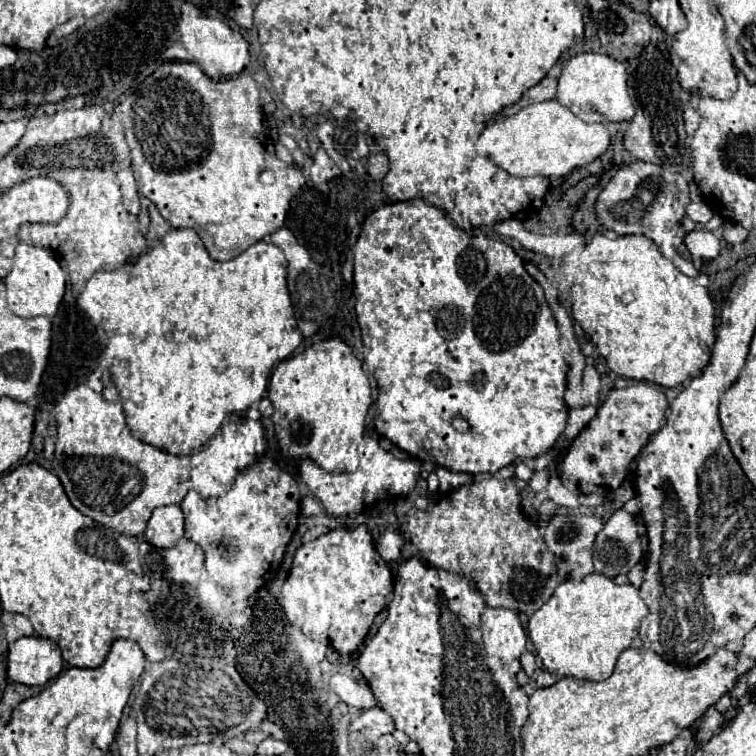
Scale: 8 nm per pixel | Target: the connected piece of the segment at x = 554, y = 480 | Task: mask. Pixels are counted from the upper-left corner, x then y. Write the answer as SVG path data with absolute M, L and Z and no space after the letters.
M551 477L549 481L549 487L547 487L547 493L549 493L549 499L559 505L559 507L567 507L567 509L573 509L573 507L579 507L579 501L575 495L571 495L569 491L565 491L565 487L561 485L559 477Z

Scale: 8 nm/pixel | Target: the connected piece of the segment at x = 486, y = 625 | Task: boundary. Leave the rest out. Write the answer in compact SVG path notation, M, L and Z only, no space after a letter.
M503 607L483 609L483 643L485 651L503 663L519 659L527 649L527 633L515 611Z

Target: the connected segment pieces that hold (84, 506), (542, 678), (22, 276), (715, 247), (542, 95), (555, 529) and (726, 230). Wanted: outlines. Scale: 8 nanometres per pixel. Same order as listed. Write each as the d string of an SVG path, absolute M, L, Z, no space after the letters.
M77 385L71 391L65 391L63 395L57 397L54 411L57 419L57 443L55 443L53 473L61 481L61 487L69 497L69 503L79 513L85 513L97 523L117 533L135 535L135 537L143 535L143 531L147 529L153 509L161 505L179 505L191 489L205 499L225 495L227 489L233 485L233 481L241 475L241 471L255 465L259 457L267 453L267 445L269 445L267 431L259 421L251 421L243 415L235 415L215 433L215 437L199 453L179 457L135 439L125 425L121 405L105 401L87 385Z
M545 669L535 673L535 683L537 683L537 687L549 687L549 685L555 685L559 679L561 679L559 675L553 675L553 673L545 671Z
M17 245L17 255L15 255L15 265L11 273L5 277L7 285L7 305L17 317L39 317L39 315L53 315L57 311L57 305L65 293L65 283L67 275L61 269L59 261L51 257L51 253L43 247L35 245Z
M689 231L685 235L685 247L693 257L715 259L721 249L721 241L711 231Z
M547 75L543 81L539 81L535 87L529 89L529 99L533 103L535 101L549 101L549 99L555 99L555 93L557 93L557 81Z
M557 515L545 529L547 549L561 561L561 569L571 579L593 573L593 543L601 531L601 521L593 515Z
M727 221L727 223L723 225L723 239L725 239L727 243L731 243L731 245L737 245L737 243L745 241L747 235L749 235L749 231L747 231L743 225L735 223L735 221Z

